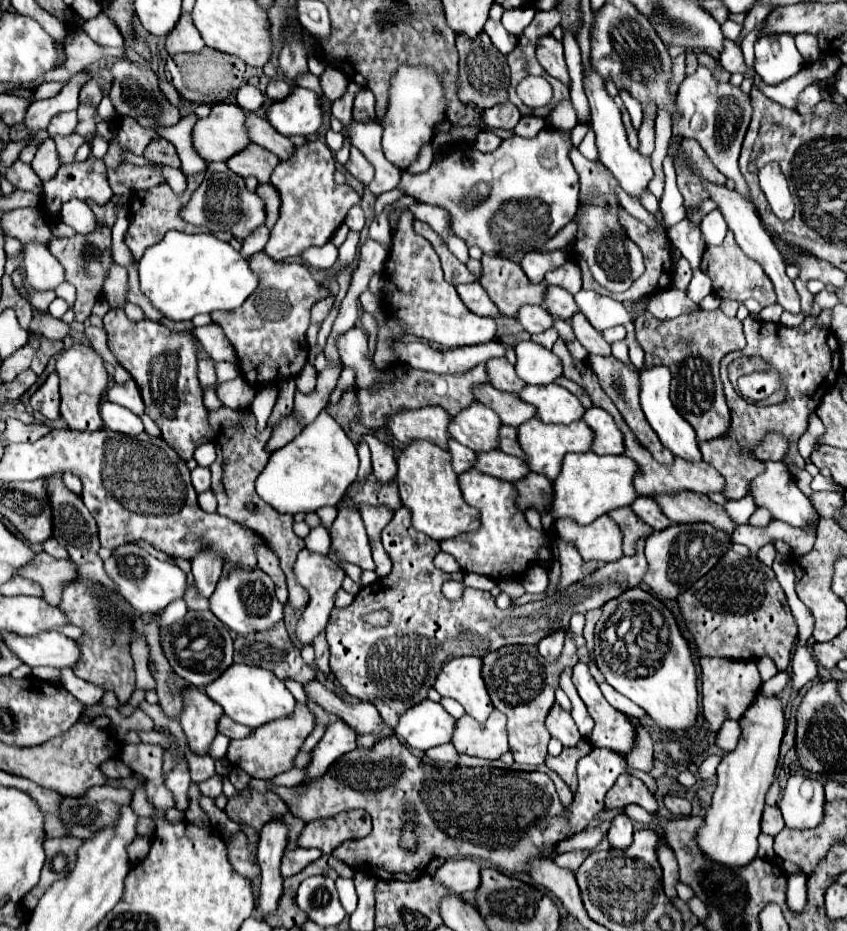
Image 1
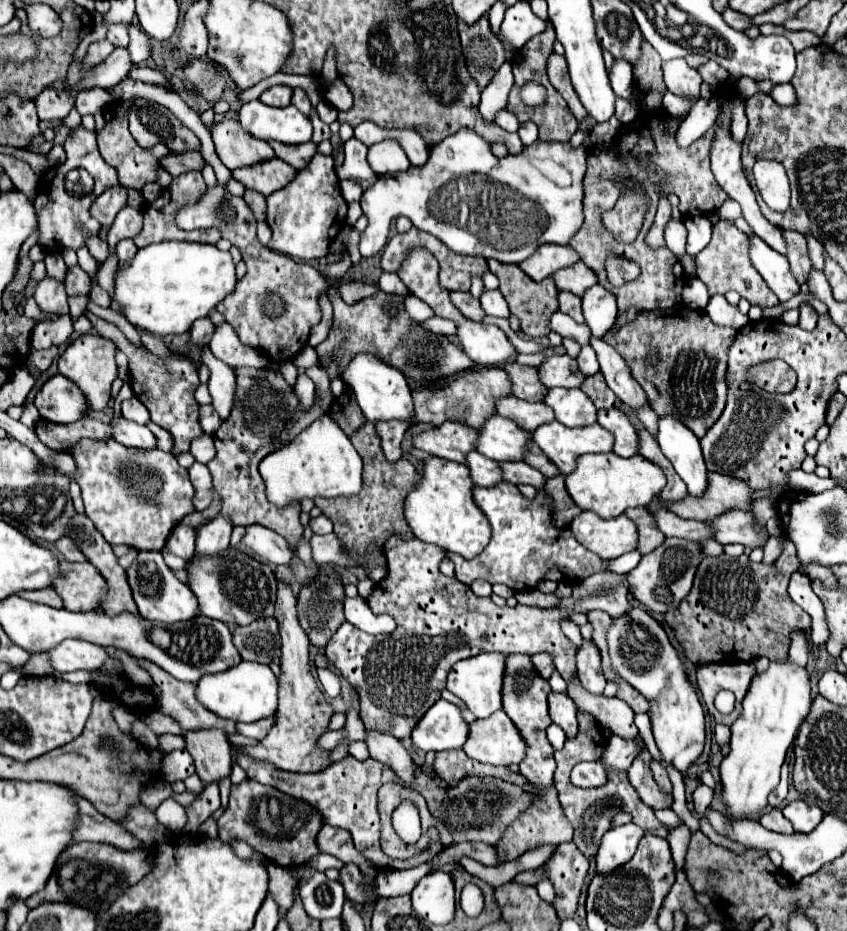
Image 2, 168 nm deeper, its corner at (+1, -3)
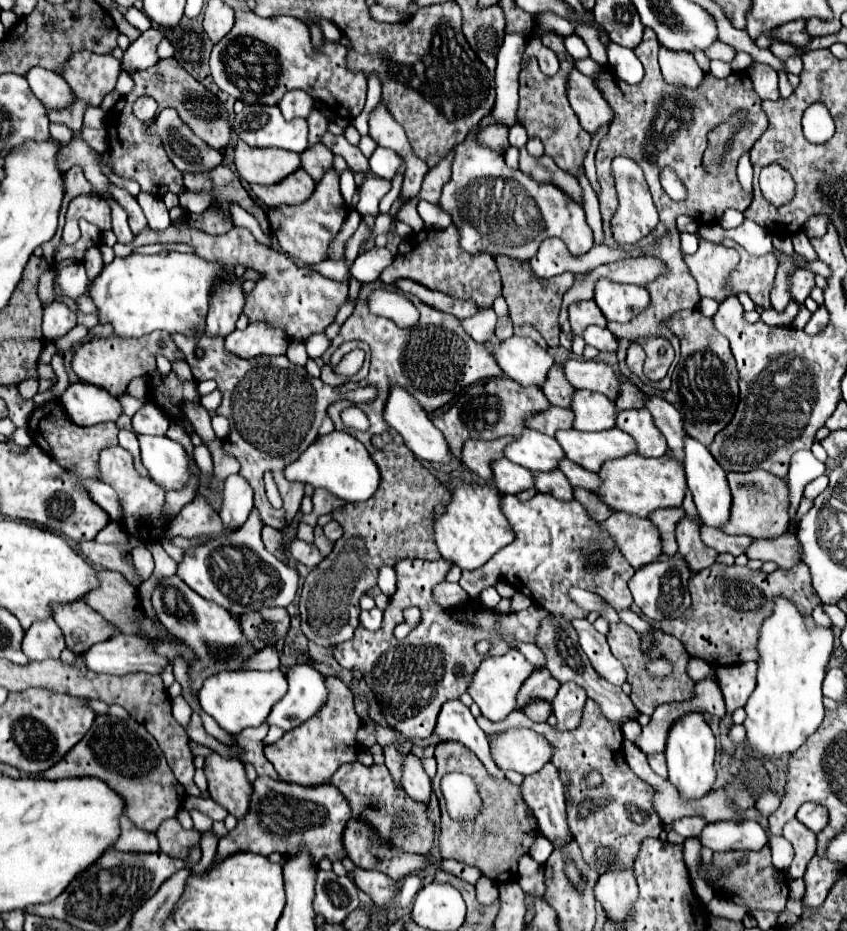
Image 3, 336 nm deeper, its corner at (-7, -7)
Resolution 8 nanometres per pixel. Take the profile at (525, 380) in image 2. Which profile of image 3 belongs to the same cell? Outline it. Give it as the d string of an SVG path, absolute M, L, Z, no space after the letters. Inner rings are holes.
M555 365L551 367L551 371L547 373L547 379L543 381L541 391L545 393L545 397L549 399L551 405L557 407L569 407L571 405L571 395L573 395L573 387L567 383L565 375L563 375L563 367Z

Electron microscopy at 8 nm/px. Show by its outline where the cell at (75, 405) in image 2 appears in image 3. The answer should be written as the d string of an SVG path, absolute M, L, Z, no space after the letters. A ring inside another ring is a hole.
M85 381L71 383L59 397L65 413L77 425L97 425L105 421L117 421L121 415L121 405L101 387L89 385Z

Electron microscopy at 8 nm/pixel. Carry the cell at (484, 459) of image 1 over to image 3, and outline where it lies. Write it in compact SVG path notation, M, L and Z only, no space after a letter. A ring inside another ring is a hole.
M555 469L555 471L533 471L533 481L535 481L535 489L539 493L551 493L553 497L563 499L563 501L573 499L573 495L571 495L573 487L569 485L567 477L559 469Z

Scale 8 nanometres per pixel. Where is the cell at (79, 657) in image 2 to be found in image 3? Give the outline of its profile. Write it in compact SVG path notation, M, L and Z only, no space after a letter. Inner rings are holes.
M115 633L111 639L95 643L83 653L83 661L89 671L111 675L127 675L133 671L157 675L167 665L167 659L153 651L151 641L125 633Z

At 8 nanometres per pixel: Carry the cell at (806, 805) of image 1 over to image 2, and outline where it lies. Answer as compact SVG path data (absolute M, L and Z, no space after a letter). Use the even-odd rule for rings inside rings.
M797 799L797 801L791 801L785 809L783 809L783 815L791 821L793 829L799 831L799 833L811 833L823 819L823 811L821 807L815 803L815 801L803 801L803 799Z

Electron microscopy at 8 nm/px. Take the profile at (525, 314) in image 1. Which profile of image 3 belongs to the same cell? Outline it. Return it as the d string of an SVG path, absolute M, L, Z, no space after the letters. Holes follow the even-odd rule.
M591 325L583 331L583 339L587 345L597 347L599 351L617 351L617 337L611 335L611 331L607 331L605 327L597 327Z

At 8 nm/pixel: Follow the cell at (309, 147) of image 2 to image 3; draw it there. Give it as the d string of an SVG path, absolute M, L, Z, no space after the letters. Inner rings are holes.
M315 143L313 147L309 147L307 151L301 153L301 167L315 179L319 181L323 177L323 173L333 165L333 153L323 145L323 143Z

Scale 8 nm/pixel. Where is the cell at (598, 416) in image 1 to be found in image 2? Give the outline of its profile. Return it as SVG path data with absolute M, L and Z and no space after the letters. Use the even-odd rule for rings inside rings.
M601 409L599 411L599 425L615 435L613 453L617 453L621 457L637 455L637 451L639 451L637 429L633 427L629 417L621 409Z

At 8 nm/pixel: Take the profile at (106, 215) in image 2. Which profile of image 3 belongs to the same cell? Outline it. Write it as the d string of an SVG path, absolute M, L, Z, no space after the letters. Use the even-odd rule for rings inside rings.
M81 195L68 206L61 240L63 244L74 244L78 241L80 218L97 225L101 231L111 229L111 207L107 207L107 201L97 195Z

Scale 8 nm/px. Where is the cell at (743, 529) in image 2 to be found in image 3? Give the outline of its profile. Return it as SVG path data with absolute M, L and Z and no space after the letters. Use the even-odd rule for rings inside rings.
M793 533L781 535L779 539L753 539L745 555L749 559L773 561L781 569L791 569L797 561L801 561L801 545Z

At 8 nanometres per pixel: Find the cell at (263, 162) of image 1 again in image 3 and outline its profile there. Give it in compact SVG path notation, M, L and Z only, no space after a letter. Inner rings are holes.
M303 169L287 175L287 179L281 179L279 183L275 183L271 187L251 185L251 191L267 207L275 207L281 203L289 203L289 205L301 203L313 193L313 189L315 189L315 181Z

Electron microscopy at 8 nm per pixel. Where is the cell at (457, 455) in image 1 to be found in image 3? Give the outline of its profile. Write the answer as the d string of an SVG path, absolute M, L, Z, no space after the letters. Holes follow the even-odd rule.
M497 459L491 463L493 471L493 483L499 489L499 493L521 493L529 487L533 487L533 475L531 471L511 463L509 459Z

